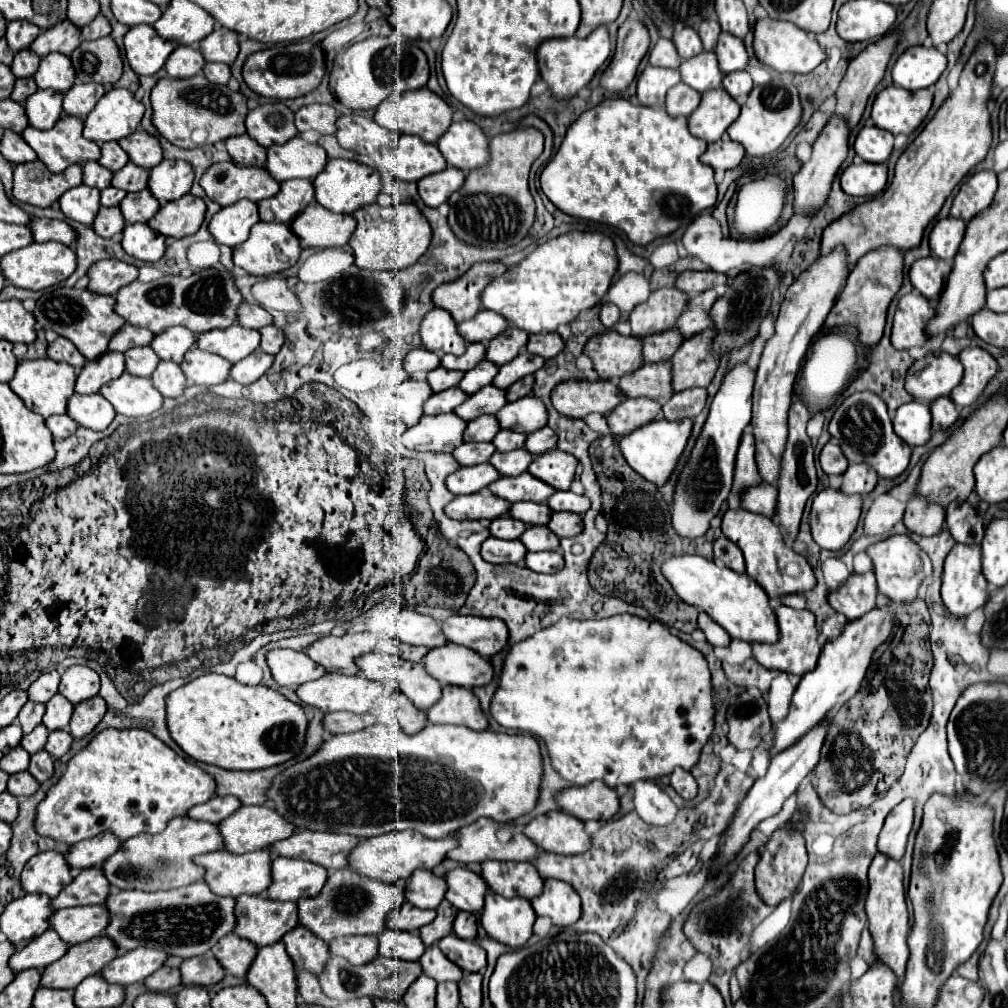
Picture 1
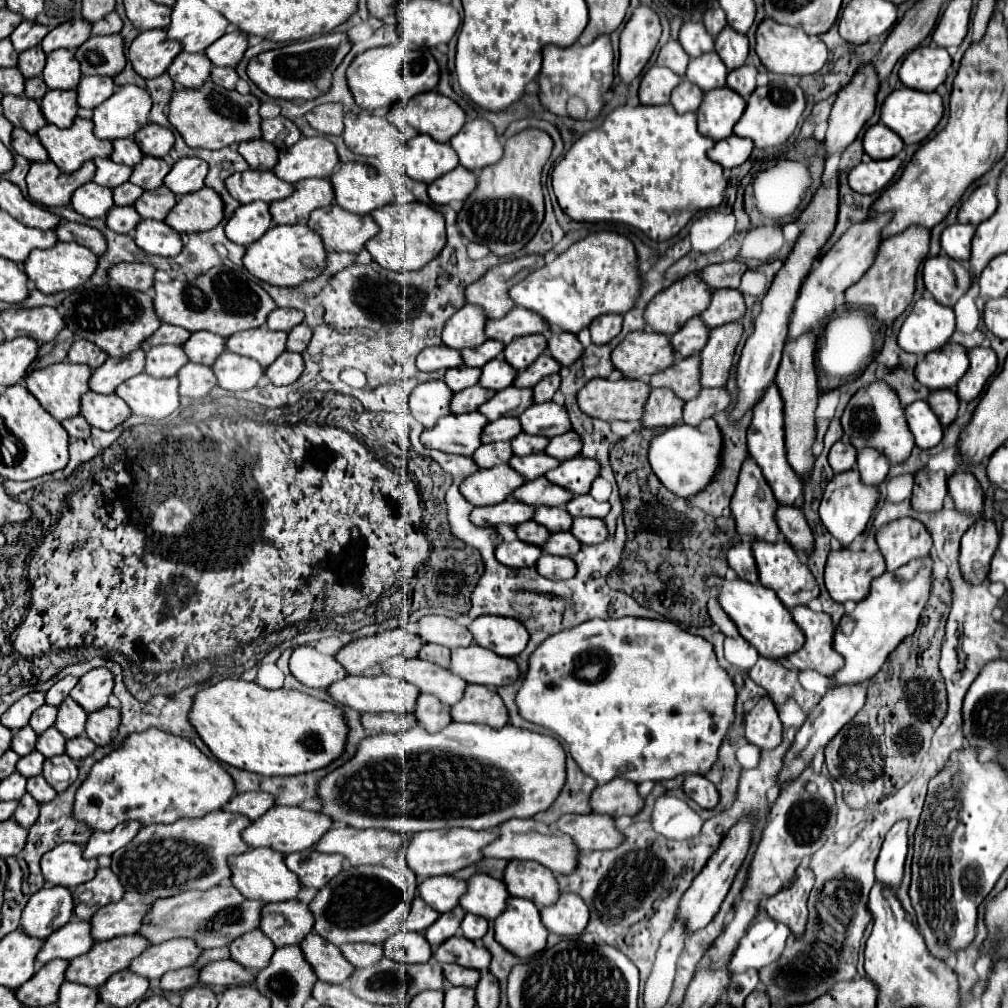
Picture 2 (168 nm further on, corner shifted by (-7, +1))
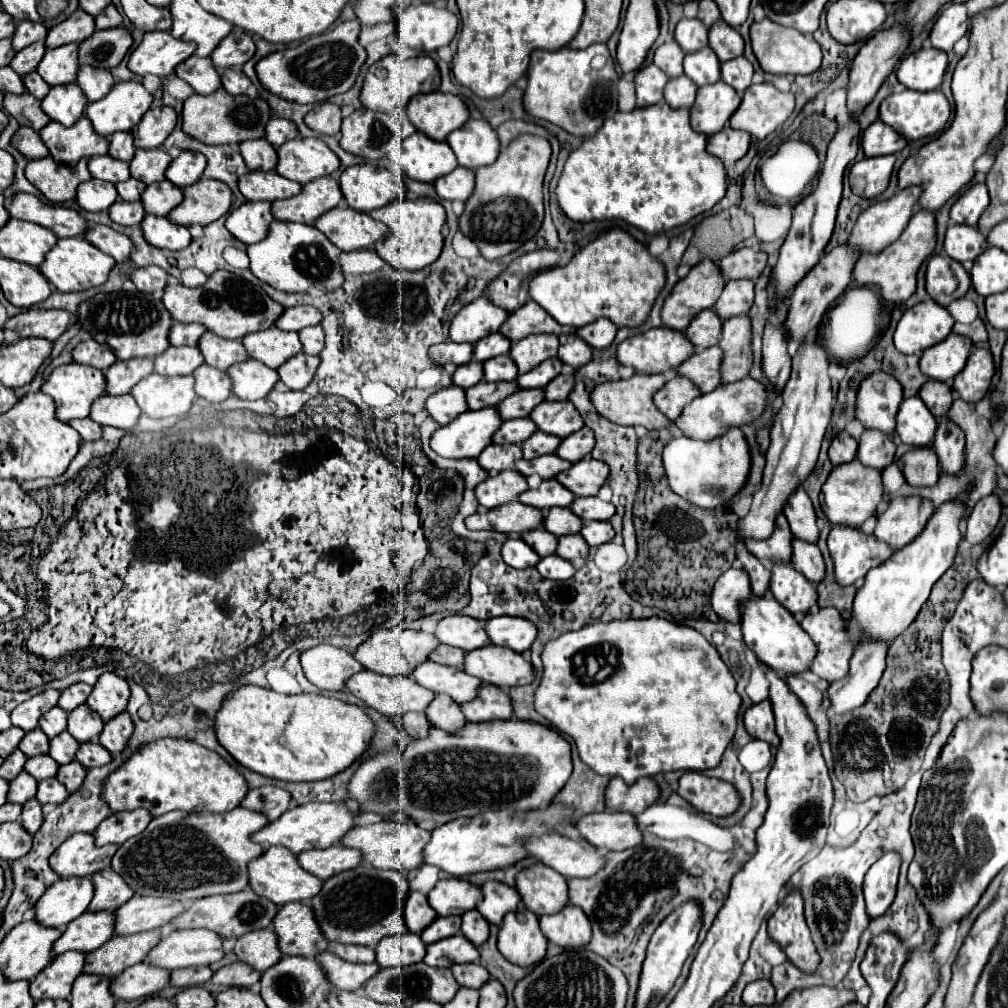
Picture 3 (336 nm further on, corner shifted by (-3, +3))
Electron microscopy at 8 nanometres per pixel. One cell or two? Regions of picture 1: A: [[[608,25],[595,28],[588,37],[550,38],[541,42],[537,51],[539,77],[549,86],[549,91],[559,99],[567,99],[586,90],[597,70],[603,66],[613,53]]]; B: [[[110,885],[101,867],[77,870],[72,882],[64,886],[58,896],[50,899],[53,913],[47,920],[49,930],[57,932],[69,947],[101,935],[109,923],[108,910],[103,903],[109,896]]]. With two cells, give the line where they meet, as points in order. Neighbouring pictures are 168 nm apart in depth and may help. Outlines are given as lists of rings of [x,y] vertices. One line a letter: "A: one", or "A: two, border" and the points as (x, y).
A: one
B: two, border (102, 905), (84, 904), (60, 907), (53, 911)

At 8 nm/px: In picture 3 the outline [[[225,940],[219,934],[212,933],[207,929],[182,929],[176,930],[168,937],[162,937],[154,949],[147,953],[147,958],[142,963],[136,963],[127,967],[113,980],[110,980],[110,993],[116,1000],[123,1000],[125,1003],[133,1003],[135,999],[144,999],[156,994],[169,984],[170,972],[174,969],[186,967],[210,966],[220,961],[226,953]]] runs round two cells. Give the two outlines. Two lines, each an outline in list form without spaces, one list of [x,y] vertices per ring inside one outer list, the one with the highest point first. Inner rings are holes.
[[[182,929],[176,930],[168,937],[162,937],[154,949],[147,953],[146,964],[154,965],[173,971],[174,969],[183,969],[186,967],[210,966],[212,963],[220,961],[226,953],[225,940],[219,937],[219,934],[212,933],[207,929]]]
[[[146,962],[136,963],[127,967],[123,972],[119,973],[113,980],[110,980],[110,993],[114,995],[116,1000],[123,1000],[125,1003],[133,1003],[135,999],[144,999],[156,994],[169,984],[170,972],[154,965],[146,964]]]

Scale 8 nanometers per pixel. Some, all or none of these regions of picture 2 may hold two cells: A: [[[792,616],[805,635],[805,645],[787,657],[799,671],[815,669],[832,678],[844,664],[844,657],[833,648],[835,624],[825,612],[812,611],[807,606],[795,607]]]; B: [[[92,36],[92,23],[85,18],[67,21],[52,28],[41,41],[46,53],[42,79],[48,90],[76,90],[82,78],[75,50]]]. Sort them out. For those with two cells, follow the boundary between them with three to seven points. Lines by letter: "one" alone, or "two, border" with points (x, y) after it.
A: one
B: two, border (73, 52), (68, 48), (62, 47), (46, 54)

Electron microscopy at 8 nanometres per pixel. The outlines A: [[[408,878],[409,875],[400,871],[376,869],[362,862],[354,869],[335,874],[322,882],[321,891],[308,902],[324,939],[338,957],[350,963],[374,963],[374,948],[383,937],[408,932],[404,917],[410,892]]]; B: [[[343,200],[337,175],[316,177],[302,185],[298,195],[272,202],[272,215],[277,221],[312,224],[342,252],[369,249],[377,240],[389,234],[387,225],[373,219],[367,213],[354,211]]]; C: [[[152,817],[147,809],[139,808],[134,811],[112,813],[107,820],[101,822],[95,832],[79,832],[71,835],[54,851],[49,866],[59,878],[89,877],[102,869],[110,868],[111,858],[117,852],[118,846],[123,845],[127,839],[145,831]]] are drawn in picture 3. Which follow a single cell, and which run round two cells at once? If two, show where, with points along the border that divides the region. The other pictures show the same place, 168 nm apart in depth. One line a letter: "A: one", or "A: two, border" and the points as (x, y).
A: two, border (331, 945), (343, 942), (345, 944), (363, 944), (373, 949)
B: two, border (342, 201), (323, 212), (312, 224)
C: two, border (91, 833), (93, 842), (96, 845), (102, 846), (113, 843), (117, 846)

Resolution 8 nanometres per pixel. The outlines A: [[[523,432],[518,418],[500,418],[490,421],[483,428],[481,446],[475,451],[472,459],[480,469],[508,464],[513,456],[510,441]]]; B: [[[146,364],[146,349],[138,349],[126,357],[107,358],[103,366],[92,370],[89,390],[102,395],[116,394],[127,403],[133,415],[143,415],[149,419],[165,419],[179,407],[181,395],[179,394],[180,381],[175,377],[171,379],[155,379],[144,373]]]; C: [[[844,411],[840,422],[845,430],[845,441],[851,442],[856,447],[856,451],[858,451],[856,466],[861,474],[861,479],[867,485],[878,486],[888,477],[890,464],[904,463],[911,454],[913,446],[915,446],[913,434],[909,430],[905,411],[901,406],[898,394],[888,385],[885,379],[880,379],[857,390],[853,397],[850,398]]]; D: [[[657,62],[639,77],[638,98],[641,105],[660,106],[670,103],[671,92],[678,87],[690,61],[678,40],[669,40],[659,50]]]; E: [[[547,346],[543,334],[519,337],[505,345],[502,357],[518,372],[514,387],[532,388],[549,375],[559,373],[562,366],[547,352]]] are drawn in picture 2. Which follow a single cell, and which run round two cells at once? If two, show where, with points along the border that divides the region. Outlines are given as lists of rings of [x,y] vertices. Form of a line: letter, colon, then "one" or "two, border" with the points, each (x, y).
A: two, border (509, 442), (496, 441), (482, 444)
B: two, border (143, 372), (128, 378), (114, 391), (115, 393)
C: two, border (858, 452), (863, 447), (870, 446), (882, 452), (890, 463)
D: two, border (656, 63), (658, 66), (670, 68), (681, 78)
E: two, border (546, 351), (529, 366), (518, 372)

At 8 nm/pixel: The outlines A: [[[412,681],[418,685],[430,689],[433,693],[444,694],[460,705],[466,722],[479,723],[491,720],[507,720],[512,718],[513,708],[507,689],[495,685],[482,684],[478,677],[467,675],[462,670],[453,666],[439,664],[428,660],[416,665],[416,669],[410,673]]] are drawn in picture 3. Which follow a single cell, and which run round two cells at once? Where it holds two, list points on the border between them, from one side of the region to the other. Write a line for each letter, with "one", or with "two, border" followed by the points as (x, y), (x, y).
A: two, border (482, 684), (477, 689), (476, 694), (460, 706)

